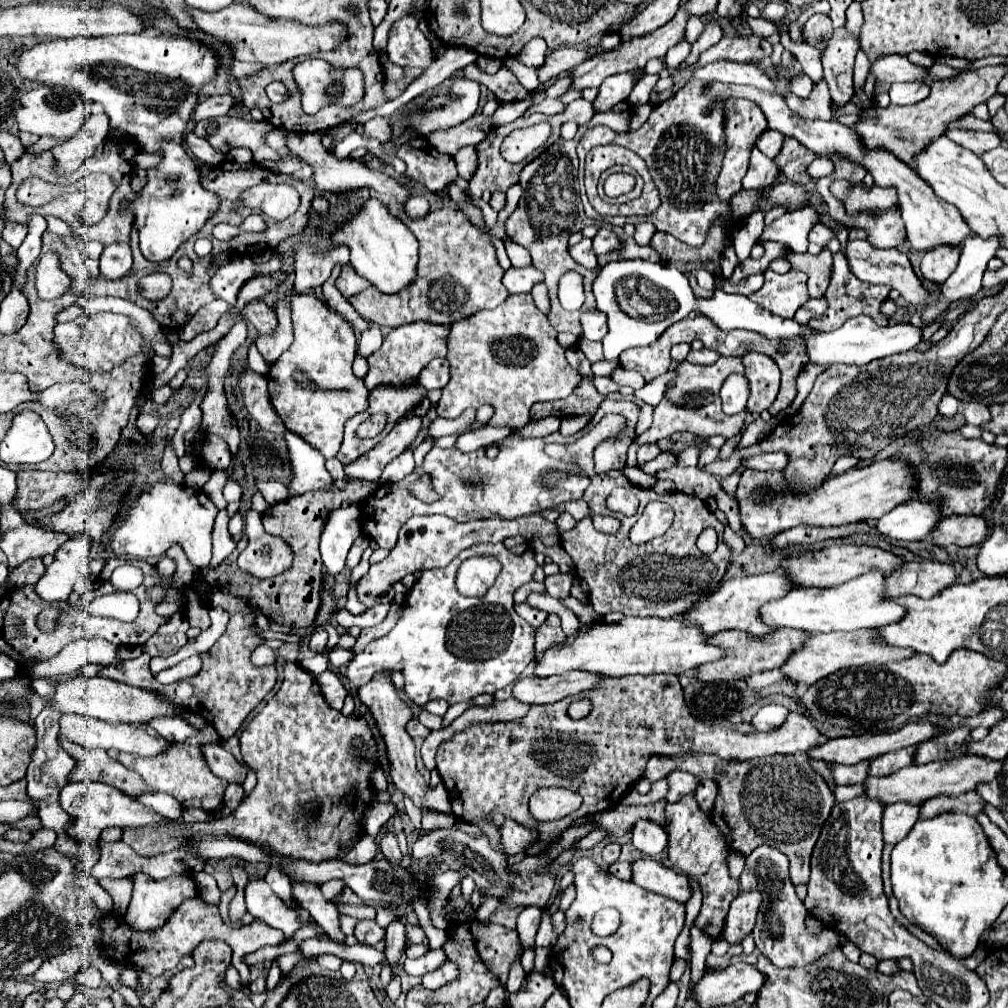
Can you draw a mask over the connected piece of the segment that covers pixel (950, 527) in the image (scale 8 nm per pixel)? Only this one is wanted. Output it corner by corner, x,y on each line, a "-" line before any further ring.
978,515
944,517
932,531
932,541
940,547
970,547
982,543
984,537
988,537
988,521

